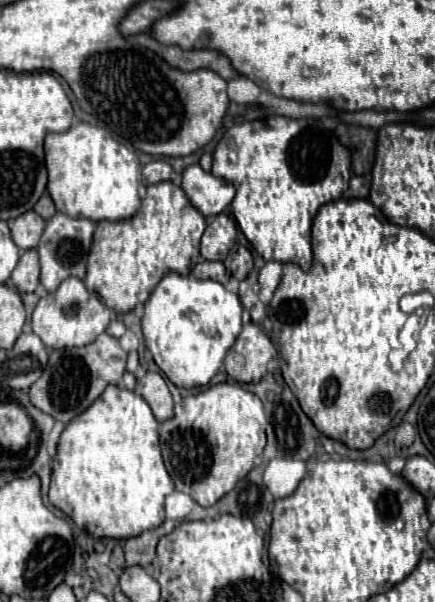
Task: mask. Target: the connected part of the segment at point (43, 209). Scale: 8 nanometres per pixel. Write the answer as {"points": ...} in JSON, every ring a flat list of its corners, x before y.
{"points":[[44,193,44,195,38,199,38,203,36,203,34,211,36,211,42,219,46,219,46,221,48,221,48,219,56,213,56,207,54,207,54,203,52,203,52,197,50,197,48,193]]}

